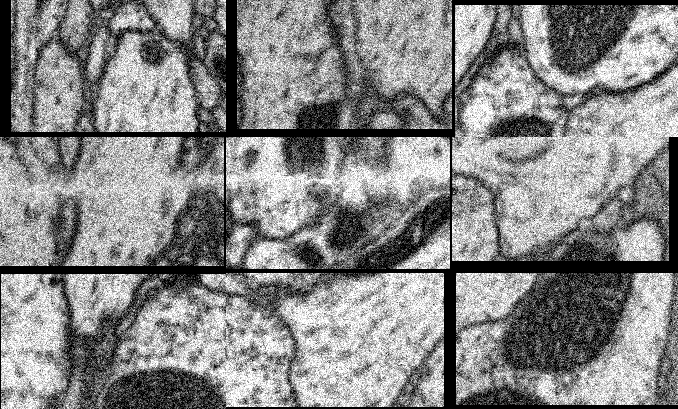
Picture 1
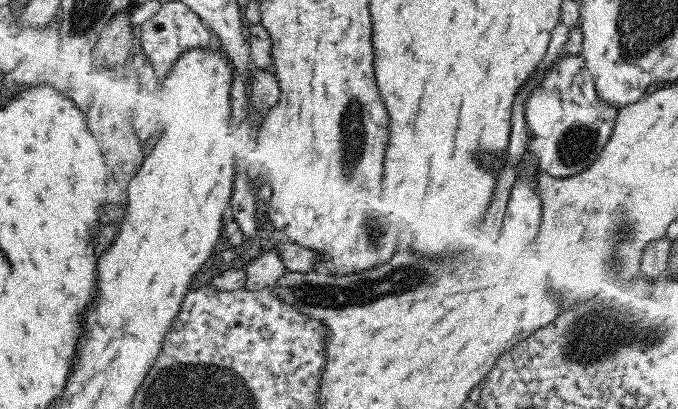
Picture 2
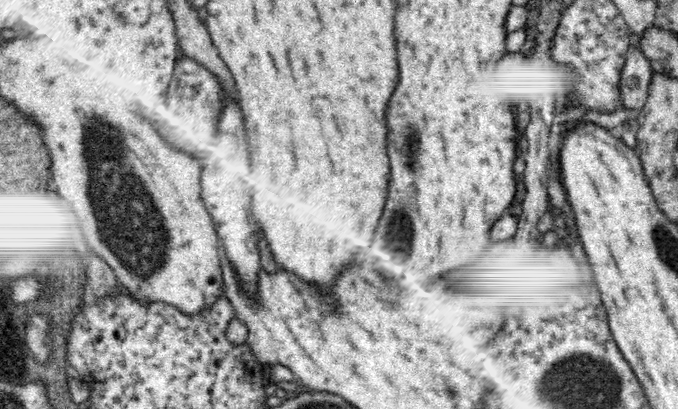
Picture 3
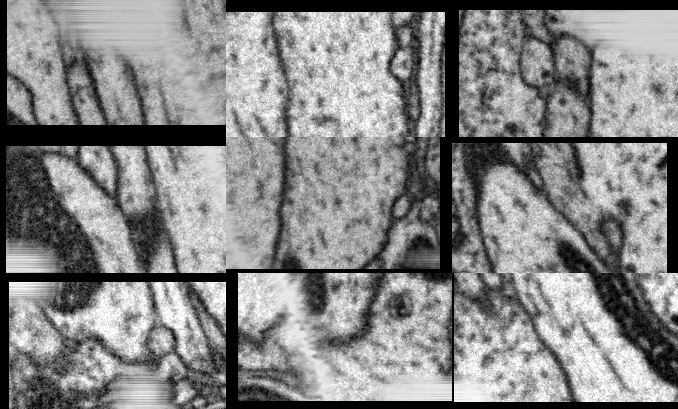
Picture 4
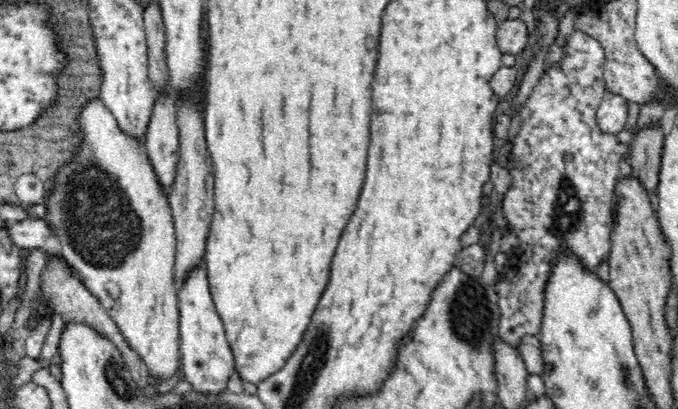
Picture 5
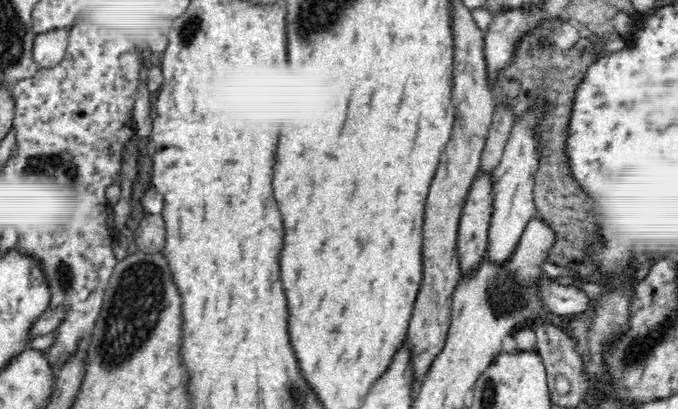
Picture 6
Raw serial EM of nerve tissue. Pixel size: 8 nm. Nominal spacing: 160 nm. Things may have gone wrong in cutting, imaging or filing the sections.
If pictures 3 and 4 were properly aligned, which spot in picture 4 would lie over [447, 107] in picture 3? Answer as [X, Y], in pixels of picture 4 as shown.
[331, 114]

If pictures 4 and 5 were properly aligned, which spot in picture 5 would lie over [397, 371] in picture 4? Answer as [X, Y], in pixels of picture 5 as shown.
[385, 400]

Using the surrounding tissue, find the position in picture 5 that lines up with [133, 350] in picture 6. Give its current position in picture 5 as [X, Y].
[467, 381]

